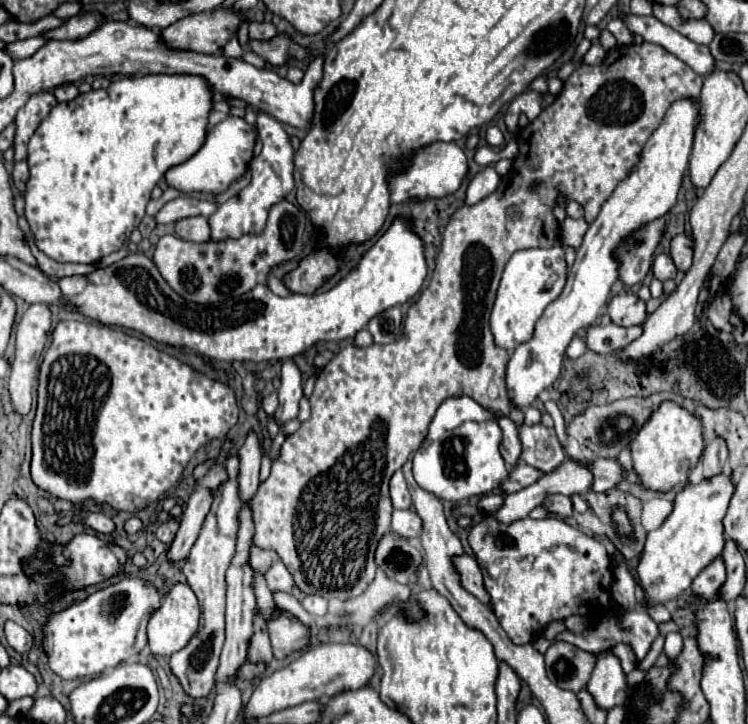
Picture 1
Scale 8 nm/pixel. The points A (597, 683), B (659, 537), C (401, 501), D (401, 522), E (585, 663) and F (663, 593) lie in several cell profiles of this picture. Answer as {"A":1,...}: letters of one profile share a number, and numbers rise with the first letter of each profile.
{"A":1,"B":2,"C":3,"D":4,"E":5,"F":2}

